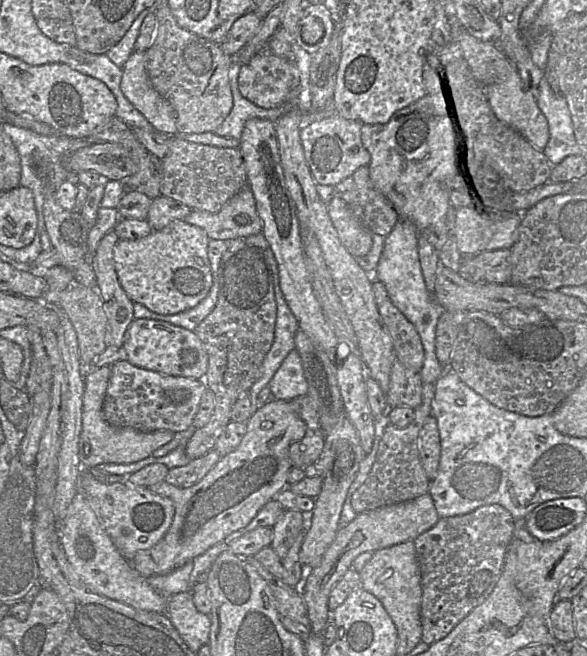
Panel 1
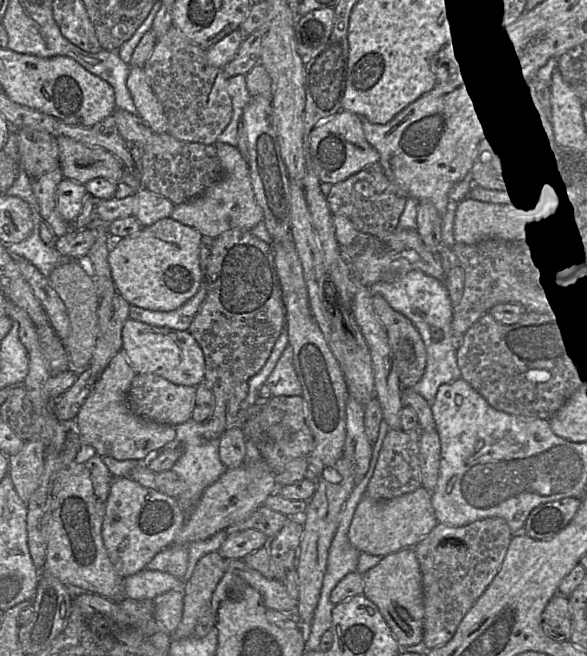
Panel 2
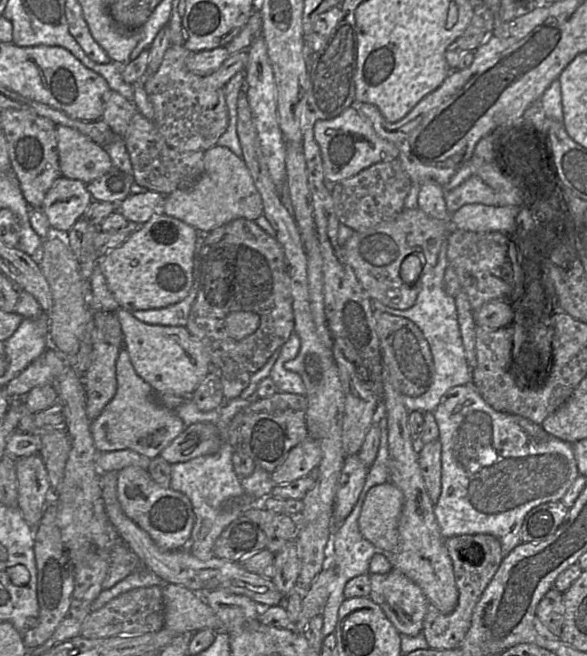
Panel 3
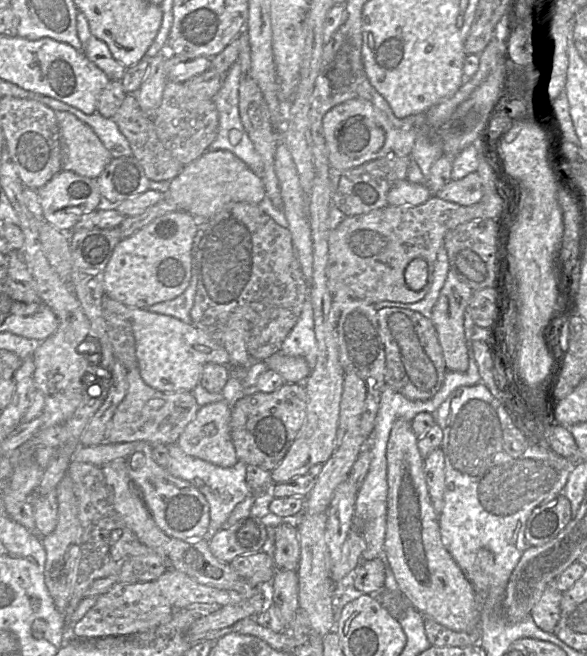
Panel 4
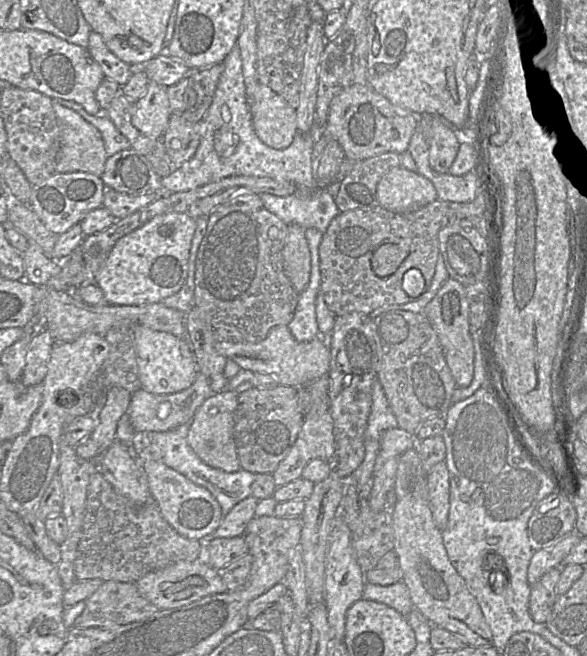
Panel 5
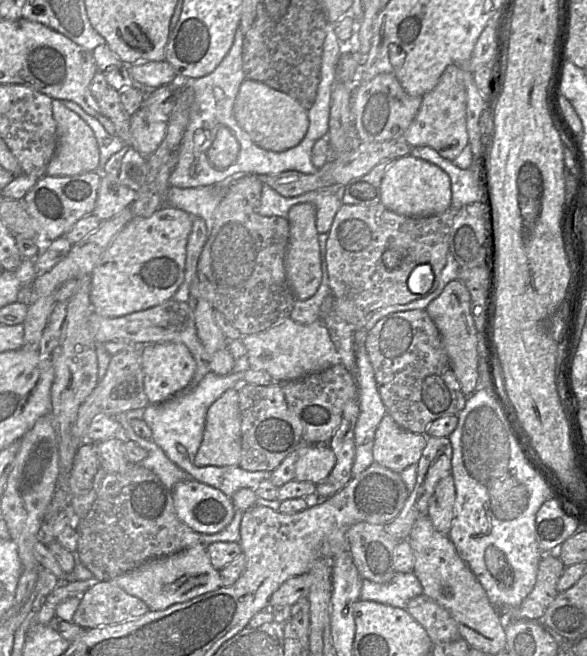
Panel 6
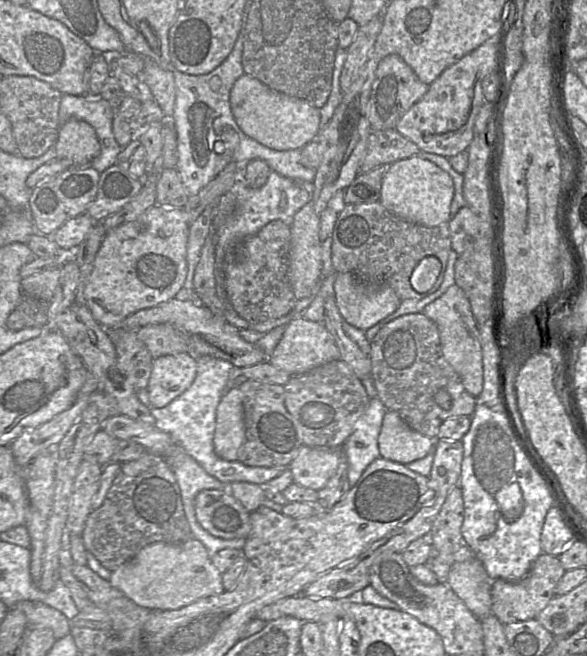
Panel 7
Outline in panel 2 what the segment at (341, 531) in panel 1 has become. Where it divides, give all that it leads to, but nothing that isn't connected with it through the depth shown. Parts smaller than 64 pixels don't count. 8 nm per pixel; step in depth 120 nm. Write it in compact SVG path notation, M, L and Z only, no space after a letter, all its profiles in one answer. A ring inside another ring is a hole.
M423 487L389 500L375 500L363 496L348 531L354 548L377 556L413 548L439 524L432 506L432 492Z

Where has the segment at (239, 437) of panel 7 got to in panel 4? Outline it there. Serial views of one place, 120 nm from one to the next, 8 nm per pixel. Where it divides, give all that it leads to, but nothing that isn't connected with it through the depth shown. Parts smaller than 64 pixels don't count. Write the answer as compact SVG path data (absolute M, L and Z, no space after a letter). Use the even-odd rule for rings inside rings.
M225 400L209 403L199 408L194 419L186 426L176 444L187 455L214 465L228 468L234 466L238 457L231 438L230 420L232 406Z

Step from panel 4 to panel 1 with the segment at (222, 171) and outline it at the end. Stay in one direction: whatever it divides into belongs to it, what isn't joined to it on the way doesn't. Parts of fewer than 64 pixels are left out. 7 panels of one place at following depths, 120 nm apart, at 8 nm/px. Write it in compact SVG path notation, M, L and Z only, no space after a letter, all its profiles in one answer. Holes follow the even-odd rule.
M248 186L229 199L220 211L192 210L183 221L203 229L209 239L222 241L247 238L262 231L255 198Z

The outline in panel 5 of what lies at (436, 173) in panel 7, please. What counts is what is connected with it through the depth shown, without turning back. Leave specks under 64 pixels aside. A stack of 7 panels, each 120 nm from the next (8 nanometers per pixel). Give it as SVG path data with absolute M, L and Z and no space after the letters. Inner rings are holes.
M401 165L390 169L377 185L378 204L398 213L415 211L437 198L433 183Z

